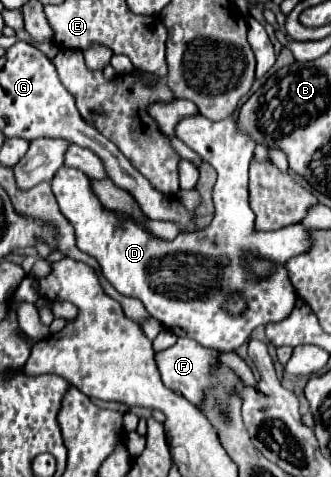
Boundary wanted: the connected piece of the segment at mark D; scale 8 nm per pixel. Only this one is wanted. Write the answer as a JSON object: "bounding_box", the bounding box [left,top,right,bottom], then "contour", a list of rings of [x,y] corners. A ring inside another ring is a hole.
{"bounding_box":[51,115,311,351],"contour":[[[201,115],[187,117],[187,119],[179,121],[175,131],[183,143],[187,143],[193,151],[197,151],[203,157],[203,161],[207,161],[217,171],[217,183],[213,187],[215,217],[213,217],[211,225],[205,227],[203,231],[199,231],[195,235],[177,235],[173,241],[161,241],[157,237],[149,237],[149,233],[145,233],[135,223],[131,223],[123,217],[117,217],[113,211],[105,209],[91,189],[91,179],[75,167],[59,169],[59,173],[51,181],[53,195],[59,203],[61,213],[75,227],[77,247],[99,261],[101,273],[121,295],[141,299],[147,313],[151,317],[159,319],[165,325],[165,329],[169,329],[177,337],[191,337],[199,345],[211,347],[211,349],[237,351],[249,339],[249,331],[253,331],[260,325],[280,322],[293,311],[297,295],[293,293],[293,287],[285,273],[285,263],[291,257],[311,249],[311,229],[305,225],[291,225],[291,227],[283,227],[283,229],[267,231],[267,233],[263,233],[263,231],[257,233],[253,229],[253,211],[249,207],[249,191],[247,191],[247,169],[249,169],[249,161],[253,157],[253,149],[257,143],[249,135],[245,135],[237,129],[235,115],[231,115],[223,121],[209,121]],[[243,251],[249,251],[253,255],[261,255],[261,257],[273,261],[275,263],[273,277],[269,277],[269,281],[261,281],[261,285],[253,285],[253,281],[245,281],[245,265],[243,265],[243,257],[241,257]],[[229,289],[241,289],[241,293],[245,293],[245,299],[249,301],[249,309],[241,317],[229,317],[221,309]]]}

